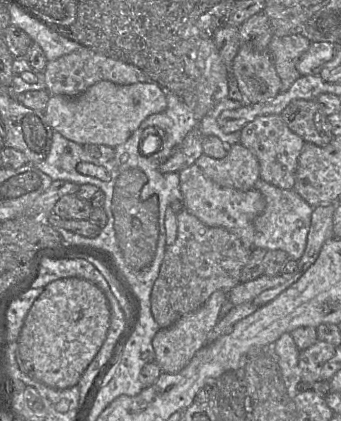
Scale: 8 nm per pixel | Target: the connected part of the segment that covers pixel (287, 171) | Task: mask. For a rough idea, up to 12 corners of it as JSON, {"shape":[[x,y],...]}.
{"shape":[[280,115],[259,116],[239,143],[262,180],[293,189],[305,142]]}

